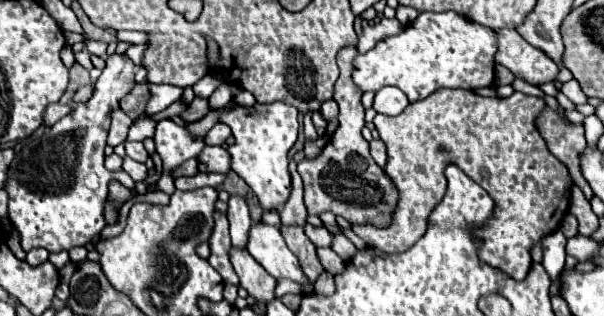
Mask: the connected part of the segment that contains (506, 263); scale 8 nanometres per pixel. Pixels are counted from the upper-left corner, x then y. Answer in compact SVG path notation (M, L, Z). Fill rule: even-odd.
M438 88L438 92L432 92L424 100L408 104L406 110L398 116L376 114L374 118L376 130L380 132L380 138L388 148L388 164L384 170L400 192L400 204L390 226L378 228L370 224L364 224L364 226L354 224L352 230L368 246L374 246L386 254L398 254L410 249L424 236L430 212L444 198L444 192L446 192L444 166L450 160L458 162L458 158L464 156L465 174L470 176L476 184L486 188L486 192L494 196L494 202L496 202L494 216L486 222L486 228L478 230L478 236L484 238L480 256L492 268L498 268L500 272L506 272L508 276L516 280L522 280L532 266L530 250L542 240L544 234L558 230L558 224L568 212L570 190L574 186L574 182L570 180L568 168L558 158L554 158L554 154L548 152L546 142L542 140L542 134L538 132L534 124L534 120L538 118L538 112L542 112L544 106L546 102L542 98L526 96L522 92L514 92L510 98L498 98L498 96L488 98L488 96L476 94L474 90Z

